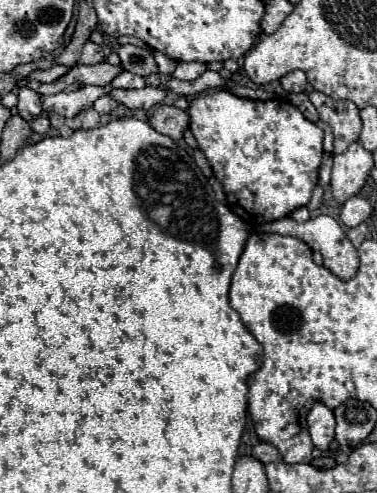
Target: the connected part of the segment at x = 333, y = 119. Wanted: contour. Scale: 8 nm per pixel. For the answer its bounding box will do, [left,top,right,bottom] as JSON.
[309,91,361,155]

